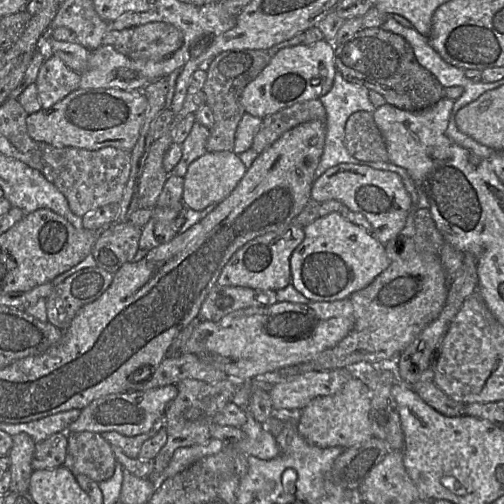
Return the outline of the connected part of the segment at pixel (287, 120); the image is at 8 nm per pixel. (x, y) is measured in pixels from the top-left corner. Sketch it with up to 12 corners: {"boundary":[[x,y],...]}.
{"boundary":[[320,100],[296,103],[266,116],[251,148],[260,154],[288,130],[325,123]]}

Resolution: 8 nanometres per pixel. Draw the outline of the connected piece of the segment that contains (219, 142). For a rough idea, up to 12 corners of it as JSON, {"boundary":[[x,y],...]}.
{"boundary":[[280,49],[224,51],[205,65],[207,152],[233,151],[242,91]]}

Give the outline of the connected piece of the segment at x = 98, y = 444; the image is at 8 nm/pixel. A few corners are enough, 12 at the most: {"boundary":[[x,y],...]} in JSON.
{"boundary":[[68,433],[65,465],[99,483],[117,460],[100,433]]}

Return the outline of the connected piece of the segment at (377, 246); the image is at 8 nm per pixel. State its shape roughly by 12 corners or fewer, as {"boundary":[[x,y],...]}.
{"boundary":[[332,213],[304,227],[291,284],[311,302],[368,286],[390,264]]}

